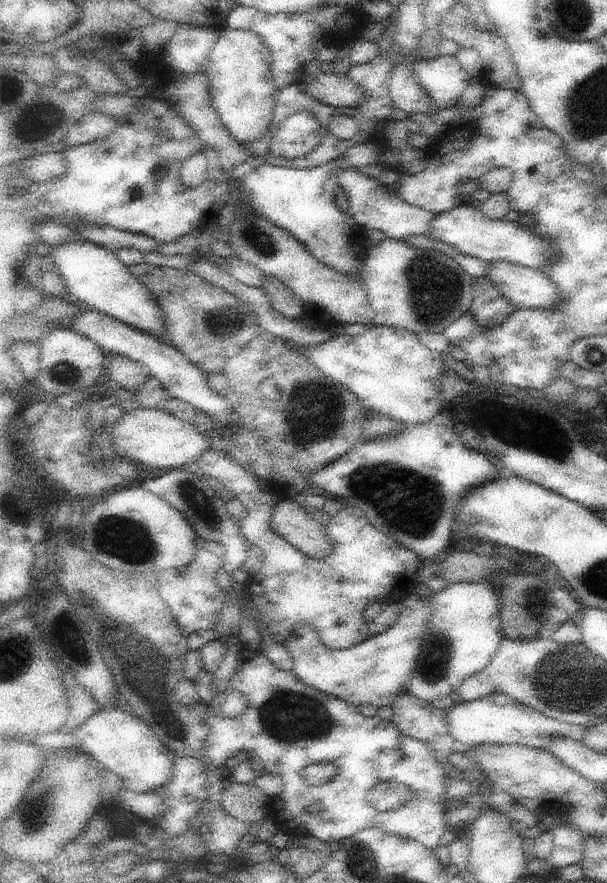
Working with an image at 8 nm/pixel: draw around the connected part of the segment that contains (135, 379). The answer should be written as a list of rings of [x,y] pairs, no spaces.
[[[118,354],[109,356],[106,368],[112,381],[131,392],[153,377],[152,372],[144,364]]]

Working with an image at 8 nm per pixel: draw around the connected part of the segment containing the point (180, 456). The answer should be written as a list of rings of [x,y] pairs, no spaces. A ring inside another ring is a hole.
[[[129,405],[117,423],[103,428],[108,428],[107,433],[112,436],[115,453],[152,472],[176,470],[185,464],[197,462],[212,447],[210,440],[200,434],[194,425],[182,422],[166,409],[132,408]]]

